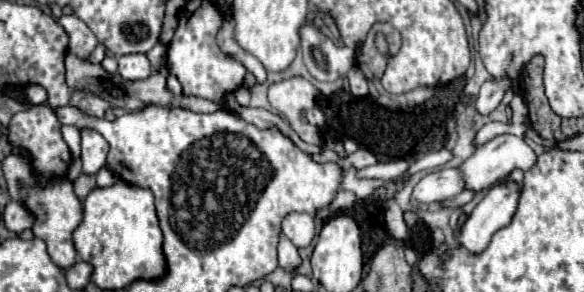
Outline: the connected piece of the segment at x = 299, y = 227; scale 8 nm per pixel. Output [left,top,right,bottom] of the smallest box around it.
[282,213,314,247]

